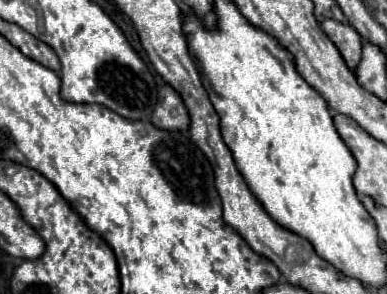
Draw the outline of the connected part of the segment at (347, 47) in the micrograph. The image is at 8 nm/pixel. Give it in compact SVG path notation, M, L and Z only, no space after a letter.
M325 19L321 23L321 29L335 43L335 47L343 55L347 67L355 69L361 61L361 35L351 25L343 25L335 19Z

